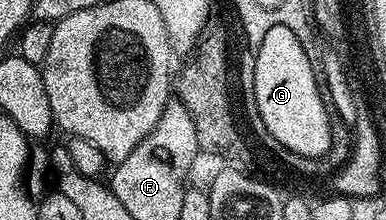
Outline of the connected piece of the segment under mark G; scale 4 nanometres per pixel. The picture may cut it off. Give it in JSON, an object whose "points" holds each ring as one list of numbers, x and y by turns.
{"points":[[281,25,265,29,254,54,253,91,266,130,300,159,323,158,332,145,332,123,318,95,314,62,306,55,298,35]]}

